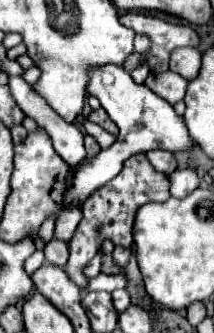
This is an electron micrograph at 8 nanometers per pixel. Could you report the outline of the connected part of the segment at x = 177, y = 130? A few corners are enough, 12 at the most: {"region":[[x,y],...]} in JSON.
{"region":[[122,66],[90,68],[86,92],[120,128],[70,170],[62,208],[82,206],[148,150],[194,146],[172,104]]}

